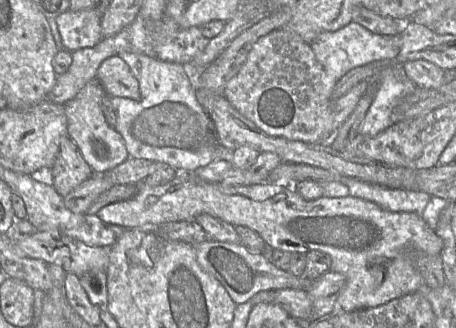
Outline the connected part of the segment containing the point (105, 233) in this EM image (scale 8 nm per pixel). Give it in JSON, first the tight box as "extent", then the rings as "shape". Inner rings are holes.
{"extent":[47,214,127,247],"shape":[[[85,214],[83,224],[73,228],[49,230],[47,232],[61,232],[68,237],[79,240],[88,246],[112,247],[120,236],[127,230],[121,226],[104,223],[97,214]]]}

